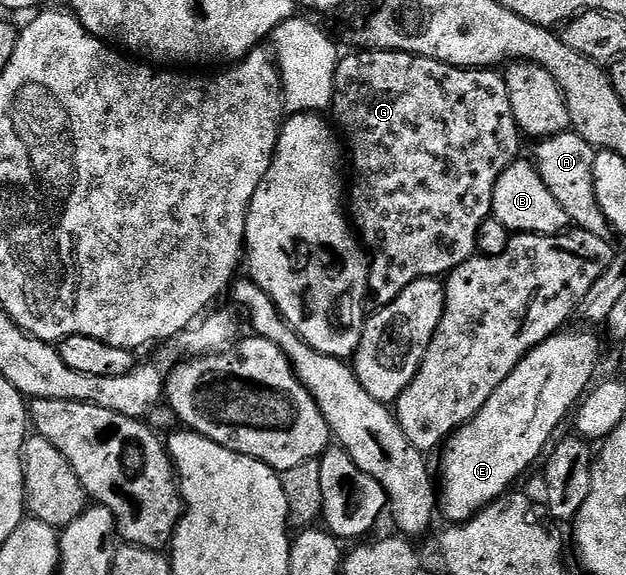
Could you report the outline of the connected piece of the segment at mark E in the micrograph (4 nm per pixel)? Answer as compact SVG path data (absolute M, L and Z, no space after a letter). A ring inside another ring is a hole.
M588 329L573 330L570 334L566 332L558 332L552 334L543 344L539 344L527 356L523 356L523 360L511 372L511 376L507 376L507 380L503 380L503 384L499 384L499 388L495 388L495 392L491 392L491 400L487 400L487 404L483 404L483 408L474 416L474 418L466 424L460 426L454 434L450 434L447 441L444 443L441 454L441 478L439 474L439 510L443 515L449 517L450 523L456 524L459 522L471 521L484 506L490 506L496 498L501 497L510 489L509 486L537 457L546 453L547 447L550 445L549 437L556 432L561 426L561 421L565 417L570 417L571 411L582 401L583 395L590 389L591 383L594 381L593 373L597 370L597 365L601 362L601 342L593 334L588 334Z

